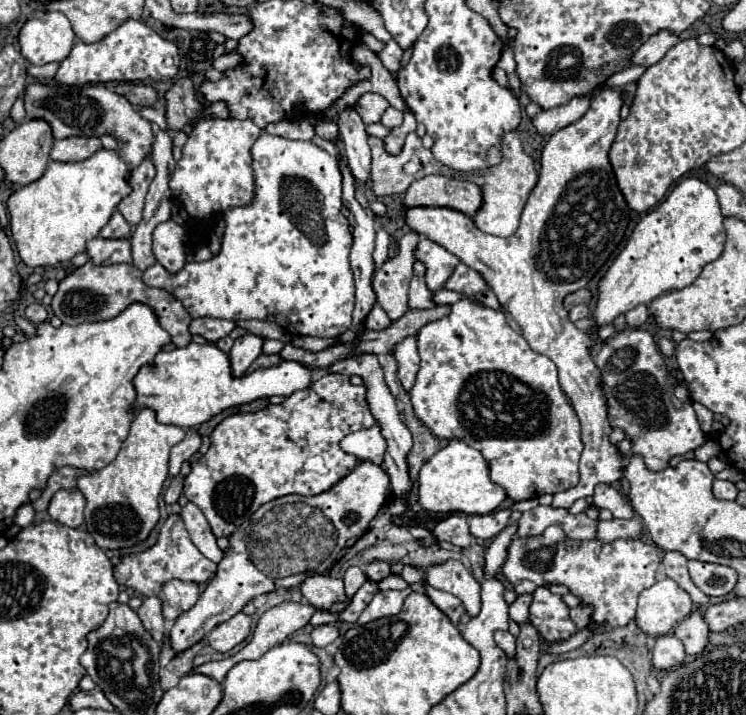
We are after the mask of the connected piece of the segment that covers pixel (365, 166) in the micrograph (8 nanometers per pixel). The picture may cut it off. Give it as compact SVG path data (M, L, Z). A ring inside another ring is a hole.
M349 107L339 113L337 125L343 143L343 155L351 169L351 175L355 177L357 185L365 185L371 173L371 149L367 145L365 123L361 121L359 113Z

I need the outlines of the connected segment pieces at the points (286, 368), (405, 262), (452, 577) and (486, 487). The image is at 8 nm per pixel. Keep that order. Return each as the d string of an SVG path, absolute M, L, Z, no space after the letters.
M191 341L185 347L157 353L153 363L155 365L151 367L143 367L133 381L137 389L135 407L149 407L157 413L159 423L179 425L183 429L197 427L225 409L245 405L257 399L269 399L275 395L289 397L295 391L313 385L313 371L299 361L281 361L275 367L255 369L251 373L235 377L231 371L229 355L223 353L215 343L197 345Z
M409 231L399 241L399 251L395 257L387 259L383 267L373 277L373 291L377 301L385 309L391 321L397 321L407 309L407 289L409 277L413 277L413 249L419 241L417 231Z
M445 561L441 565L433 565L423 569L417 569L421 575L421 583L427 583L431 587L439 587L441 591L447 591L463 601L467 614L473 618L481 609L481 586L473 575L459 563L459 561Z
M451 439L447 447L439 449L419 473L419 503L427 511L485 515L495 511L505 497L505 489L491 481L489 463L481 451L473 449L461 439Z

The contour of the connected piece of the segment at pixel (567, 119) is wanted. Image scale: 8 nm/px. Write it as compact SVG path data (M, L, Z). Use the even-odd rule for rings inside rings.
M575 97L569 105L541 111L539 115L533 117L533 127L537 129L539 135L553 135L559 129L581 119L583 113L589 109L589 103L591 103L589 97Z

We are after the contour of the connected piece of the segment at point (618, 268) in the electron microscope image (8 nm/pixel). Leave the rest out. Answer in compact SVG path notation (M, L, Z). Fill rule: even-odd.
M695 177L683 179L663 203L639 221L625 249L599 281L597 307L593 311L597 327L615 321L619 313L627 313L639 303L651 303L667 291L691 285L701 269L721 255L723 245L725 227L715 191Z

